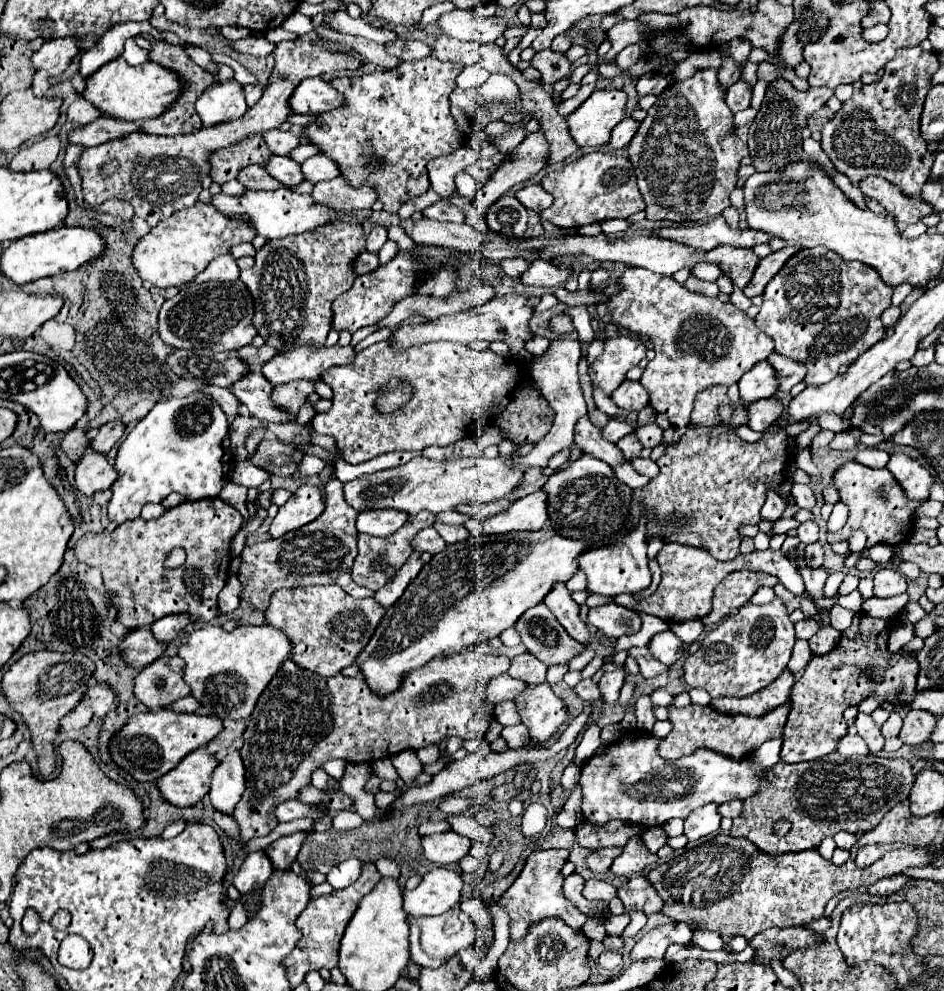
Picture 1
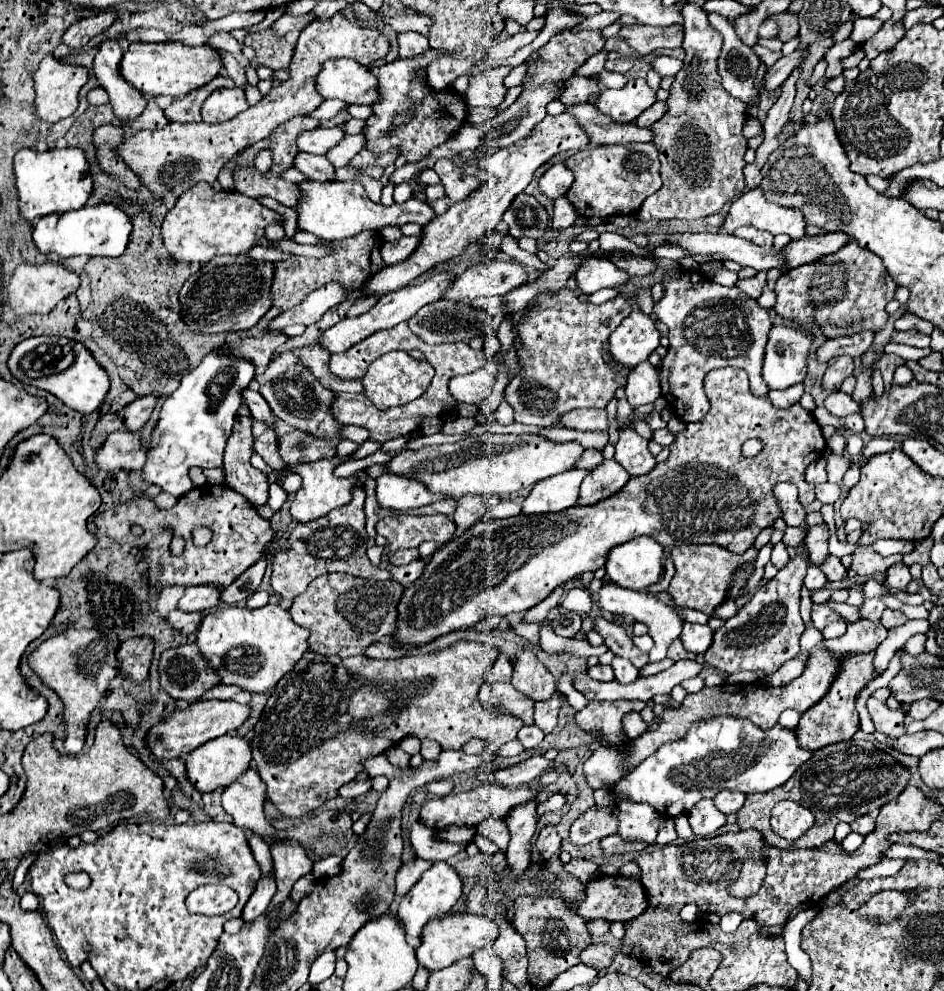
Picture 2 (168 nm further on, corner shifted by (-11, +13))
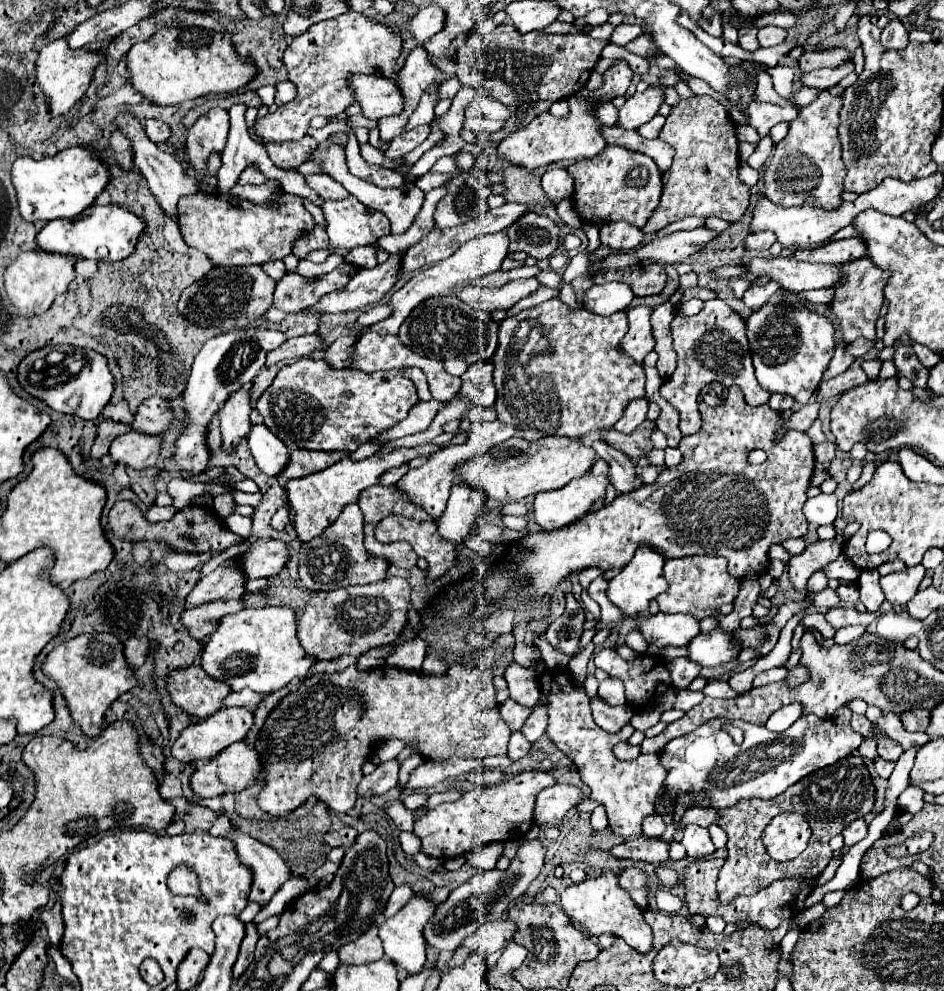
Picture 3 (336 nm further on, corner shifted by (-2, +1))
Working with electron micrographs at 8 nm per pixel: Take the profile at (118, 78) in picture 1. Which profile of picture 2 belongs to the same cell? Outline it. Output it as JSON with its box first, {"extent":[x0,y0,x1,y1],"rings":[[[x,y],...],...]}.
{"extent":[119,42,223,98],"rings":[[[131,42],[129,50],[123,56],[123,62],[119,64],[119,70],[121,70],[121,76],[145,96],[165,94],[165,96],[179,98],[211,82],[219,74],[221,66],[223,64],[217,50],[207,44],[195,48],[179,42],[157,42],[157,44]]]}

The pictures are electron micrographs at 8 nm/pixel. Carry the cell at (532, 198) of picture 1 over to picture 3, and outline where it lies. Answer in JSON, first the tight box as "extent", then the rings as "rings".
{"extent":[542,168,574,202],"rings":[[[550,168],[542,174],[542,188],[550,202],[560,202],[566,196],[572,196],[574,178],[564,168]]]}

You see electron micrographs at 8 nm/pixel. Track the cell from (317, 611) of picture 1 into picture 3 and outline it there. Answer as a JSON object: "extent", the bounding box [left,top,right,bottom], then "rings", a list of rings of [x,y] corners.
{"extent":[298,576,410,660],"rings":[[[390,576],[380,582],[364,584],[364,586],[348,586],[348,588],[338,588],[332,592],[314,592],[310,602],[304,608],[302,618],[298,620],[300,644],[306,648],[308,654],[316,656],[318,660],[340,658],[344,654],[358,656],[362,652],[368,652],[370,648],[394,644],[406,624],[408,604],[410,604],[410,584],[398,576]]]}

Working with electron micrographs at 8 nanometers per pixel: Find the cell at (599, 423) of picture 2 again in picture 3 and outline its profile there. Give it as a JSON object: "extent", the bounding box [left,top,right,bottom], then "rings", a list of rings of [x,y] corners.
{"extent":[602,420,656,462],"rings":[[[646,420],[631,434],[624,434],[610,429],[602,432],[602,440],[624,452],[636,462],[640,457],[645,457],[654,448],[650,440],[651,434],[656,426],[655,422]]]}

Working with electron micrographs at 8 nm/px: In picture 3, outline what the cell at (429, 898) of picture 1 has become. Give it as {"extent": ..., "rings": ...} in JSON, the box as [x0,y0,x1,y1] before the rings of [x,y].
{"extent":[380,896,436,974],"rings":[[[412,896],[410,904],[404,906],[398,914],[394,914],[392,918],[386,918],[380,926],[380,940],[382,940],[382,946],[384,946],[384,956],[394,962],[394,966],[406,970],[408,974],[418,974],[422,968],[424,968],[424,962],[426,962],[426,940],[422,936],[422,930],[426,926],[426,922],[432,918],[436,910],[436,904],[434,902],[428,902],[420,896]]]}

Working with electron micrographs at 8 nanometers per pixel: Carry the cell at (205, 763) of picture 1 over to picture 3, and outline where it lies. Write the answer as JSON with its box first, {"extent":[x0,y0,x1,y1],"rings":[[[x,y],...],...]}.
{"extent":[190,742,260,798],"rings":[[[236,742],[222,750],[214,760],[198,766],[190,778],[192,790],[200,798],[212,798],[226,792],[240,792],[260,776],[260,758],[254,746]]]}

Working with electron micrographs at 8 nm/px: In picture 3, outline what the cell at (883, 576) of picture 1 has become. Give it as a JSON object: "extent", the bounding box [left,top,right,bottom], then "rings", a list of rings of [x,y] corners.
{"extent":[880,564,926,606],"rings":[[[922,564],[906,568],[902,572],[892,572],[888,576],[880,576],[880,586],[886,594],[886,600],[892,606],[904,606],[918,592],[918,584],[924,578],[926,568]]]}

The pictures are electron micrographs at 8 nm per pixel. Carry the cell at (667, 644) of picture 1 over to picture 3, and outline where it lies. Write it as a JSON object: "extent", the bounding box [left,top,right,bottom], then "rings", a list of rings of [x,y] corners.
{"extent":[688,630,742,666],"rings":[[[712,630],[708,634],[698,634],[694,642],[688,644],[688,650],[688,658],[694,662],[702,666],[718,666],[736,660],[742,646],[738,646],[738,640],[730,632]]]}

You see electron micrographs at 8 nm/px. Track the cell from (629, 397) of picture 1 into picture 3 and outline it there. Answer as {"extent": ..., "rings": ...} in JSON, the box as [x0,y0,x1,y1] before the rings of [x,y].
{"extent":[614,398,648,434],"rings":[[[646,398],[632,400],[632,402],[626,406],[624,416],[618,420],[618,424],[614,424],[614,430],[624,432],[624,434],[634,432],[634,430],[646,420],[646,412],[648,412],[648,402],[646,402]]]}

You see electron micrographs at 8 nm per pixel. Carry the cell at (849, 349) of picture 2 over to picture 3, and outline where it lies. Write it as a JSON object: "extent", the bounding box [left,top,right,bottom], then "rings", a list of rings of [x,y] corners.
{"extent":[848,338,874,358],"rings":[[[858,338],[858,340],[854,340],[854,342],[848,344],[848,352],[854,354],[856,358],[864,356],[864,354],[866,354],[868,350],[872,350],[872,348],[874,348],[874,342],[872,342],[872,340],[866,340],[866,338]]]}

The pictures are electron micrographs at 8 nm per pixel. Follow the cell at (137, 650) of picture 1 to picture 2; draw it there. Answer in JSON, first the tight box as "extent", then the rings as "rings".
{"extent":[165,610,201,634],"rings":[[[173,610],[169,612],[169,616],[165,618],[167,624],[175,630],[179,630],[181,634],[193,634],[199,628],[201,622],[201,612],[191,612],[191,614],[183,614],[183,610]]]}

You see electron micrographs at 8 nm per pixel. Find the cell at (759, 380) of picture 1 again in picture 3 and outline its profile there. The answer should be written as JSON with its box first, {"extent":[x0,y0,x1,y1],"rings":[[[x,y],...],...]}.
{"extent":[746,300,836,404],"rings":[[[770,300],[760,310],[752,312],[746,318],[746,336],[748,336],[750,354],[752,354],[752,362],[754,362],[756,378],[760,382],[760,386],[768,392],[790,394],[796,402],[806,404],[818,390],[822,374],[828,370],[830,358],[836,348],[834,332],[836,332],[836,326],[828,318],[826,312],[816,312],[812,308],[792,308],[790,304],[786,304],[782,300]]]}

